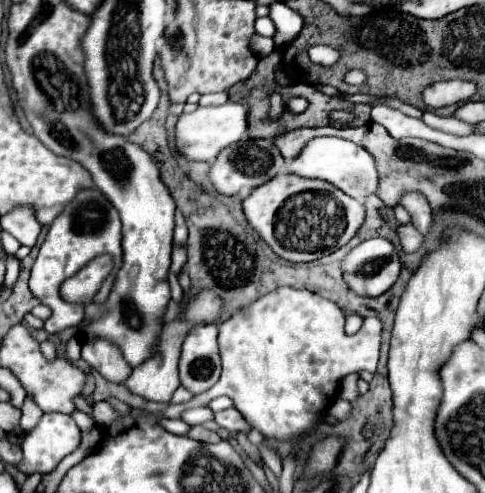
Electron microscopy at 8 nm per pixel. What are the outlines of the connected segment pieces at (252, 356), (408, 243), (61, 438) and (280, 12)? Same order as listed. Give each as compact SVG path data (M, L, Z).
M282 287L266 297L254 301L246 309L240 309L230 319L223 322L218 329L218 345L222 355L222 375L220 381L208 389L204 395L200 393L194 401L186 405L168 405L162 413L150 413L154 417L180 419L182 411L190 407L204 407L212 399L226 395L234 401L234 407L242 413L246 423L260 431L266 439L292 441L300 439L314 431L320 425L320 413L332 405L338 397L340 381L360 369L368 369L376 373L380 361L380 345L382 345L382 321L378 317L366 317L362 329L356 335L344 333L344 313L332 303L312 291L298 291L294 287Z
M400 225L398 227L398 235L400 235L400 243L402 243L402 249L406 253L414 253L422 247L424 243L424 237L412 227L412 225Z
M60 413L42 415L38 427L24 437L24 459L18 465L24 473L50 473L80 443L81 431L72 417Z
M274 3L270 7L269 17L276 23L276 29L278 29L278 33L274 37L276 47L288 45L302 31L302 25L304 25L302 17L282 3Z

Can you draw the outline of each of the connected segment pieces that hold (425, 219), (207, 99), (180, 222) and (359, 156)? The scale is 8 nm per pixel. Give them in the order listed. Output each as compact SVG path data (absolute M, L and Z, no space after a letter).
M408 193L408 195L402 197L400 203L412 215L414 227L422 235L428 235L430 233L430 225L432 225L432 209L430 209L428 201L424 197L420 197L418 193Z
M210 93L200 97L200 105L224 105L228 101L228 93Z
M176 211L176 229L174 229L174 243L186 243L188 239L188 229L182 211Z
M338 137L312 139L304 147L304 151L286 165L286 171L298 173L298 175L310 177L310 179L330 181L332 185L336 185L344 193L350 193L350 197L354 197L358 201L364 201L364 197L376 193L376 189L378 189L378 171L376 171L374 157L364 147L360 147L352 141L346 141L346 139L338 139Z

